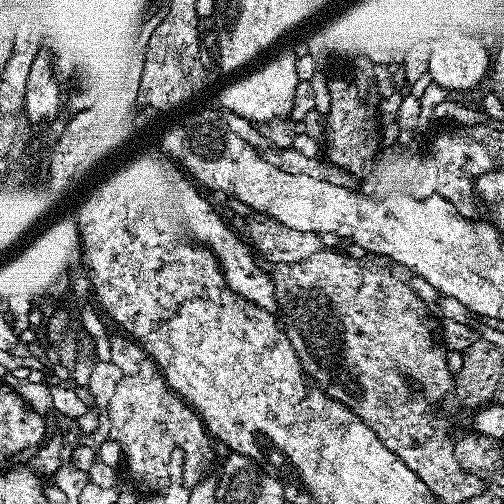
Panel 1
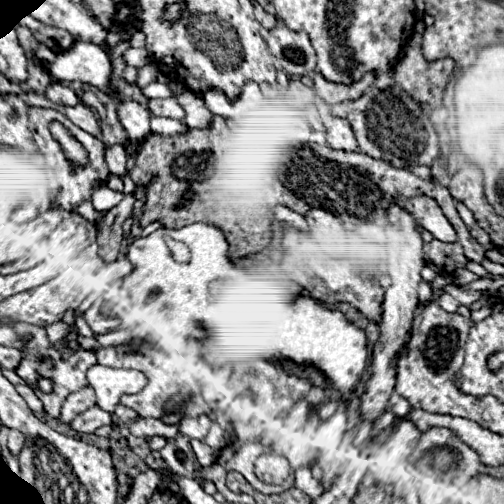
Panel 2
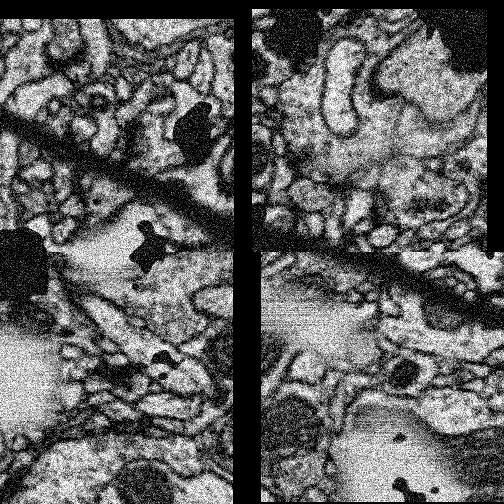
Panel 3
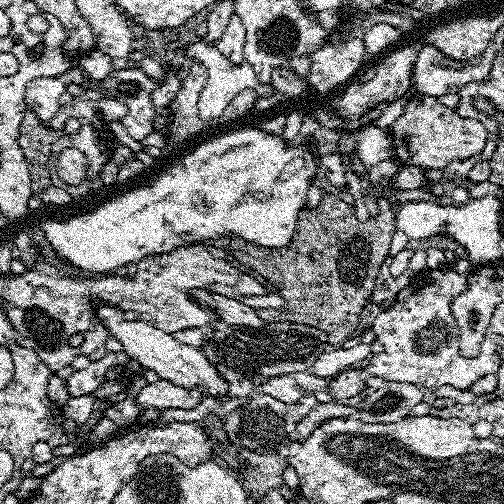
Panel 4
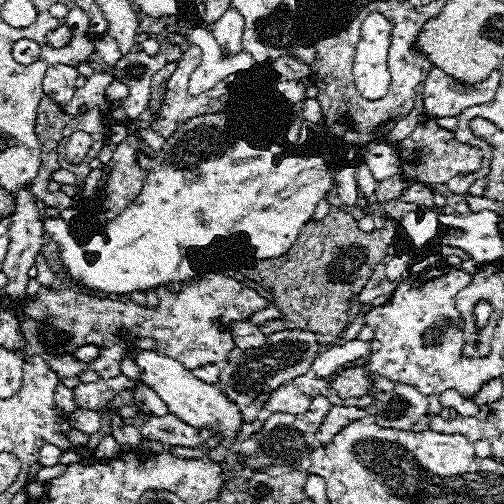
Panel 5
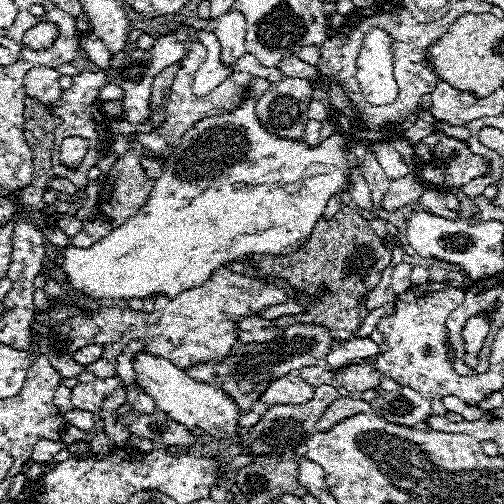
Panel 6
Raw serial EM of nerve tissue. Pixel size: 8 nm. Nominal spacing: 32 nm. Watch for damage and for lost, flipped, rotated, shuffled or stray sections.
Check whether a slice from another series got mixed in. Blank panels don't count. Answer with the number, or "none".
1

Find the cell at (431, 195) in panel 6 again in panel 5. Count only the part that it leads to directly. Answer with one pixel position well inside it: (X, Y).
(422, 195)

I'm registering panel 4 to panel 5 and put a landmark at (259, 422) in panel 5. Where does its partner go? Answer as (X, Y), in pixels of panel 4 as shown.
(249, 399)

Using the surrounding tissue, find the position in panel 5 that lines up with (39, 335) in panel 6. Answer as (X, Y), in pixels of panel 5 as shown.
(32, 331)

